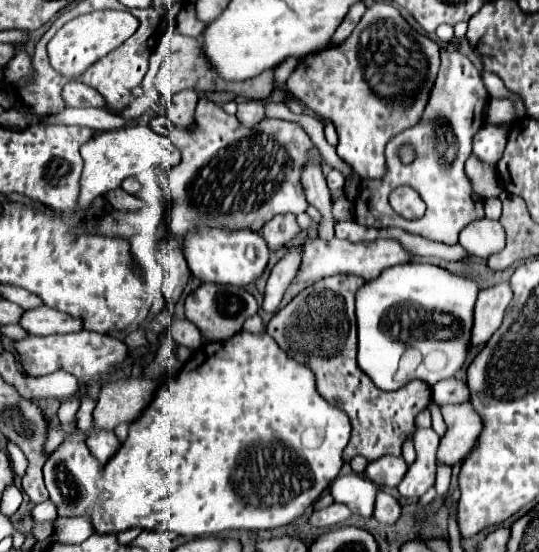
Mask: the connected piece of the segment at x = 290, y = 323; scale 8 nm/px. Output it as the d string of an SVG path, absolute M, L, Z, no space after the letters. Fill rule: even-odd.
M357 275L319 279L305 287L287 307L277 311L267 325L267 333L279 347L315 373L319 395L349 415L353 431L351 441L343 451L345 461L351 461L357 455L367 461L375 461L383 455L401 455L405 437L415 429L413 421L417 413L427 409L431 401L431 387L425 381L409 381L405 387L389 393L373 387L369 377L357 367L355 293L363 283L365 281Z

